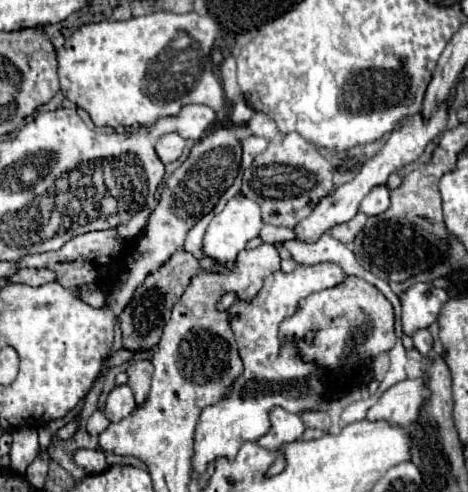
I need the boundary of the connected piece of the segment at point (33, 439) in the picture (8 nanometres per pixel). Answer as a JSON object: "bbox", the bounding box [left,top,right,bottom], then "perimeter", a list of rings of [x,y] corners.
{"bbox":[10,429,38,473],"perimeter":[[[16,429],[12,433],[14,441],[10,447],[10,459],[12,459],[12,469],[18,473],[24,473],[28,465],[38,457],[38,433],[36,429]]]}

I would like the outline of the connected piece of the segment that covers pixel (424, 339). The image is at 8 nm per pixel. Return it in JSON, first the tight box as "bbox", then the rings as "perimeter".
{"bbox":[412,329,432,357],"perimeter":[[[420,329],[420,331],[416,331],[416,335],[412,337],[412,341],[414,341],[414,347],[426,357],[430,351],[432,351],[432,335],[430,335],[430,331],[428,329]]]}

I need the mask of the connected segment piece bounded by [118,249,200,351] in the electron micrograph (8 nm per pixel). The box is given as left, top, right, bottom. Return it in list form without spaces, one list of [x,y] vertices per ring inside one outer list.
[[[180,249],[160,269],[156,269],[154,273],[150,273],[146,277],[146,281],[136,289],[132,301],[126,305],[124,313],[118,317],[126,349],[144,351],[144,349],[152,349],[152,347],[158,345],[158,341],[162,337],[162,331],[164,331],[164,325],[166,325],[166,319],[170,317],[172,307],[182,297],[182,293],[188,287],[190,279],[198,271],[200,271],[198,259],[192,253]]]

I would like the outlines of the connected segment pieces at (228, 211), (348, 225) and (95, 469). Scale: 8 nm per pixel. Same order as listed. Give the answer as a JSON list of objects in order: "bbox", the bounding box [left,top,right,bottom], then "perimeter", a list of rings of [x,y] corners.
[{"bbox":[204,193,264,261],"perimeter":[[[238,193],[236,197],[232,197],[228,201],[228,205],[224,207],[222,213],[218,213],[212,223],[208,225],[206,229],[206,235],[204,235],[204,253],[208,257],[212,257],[214,261],[234,261],[236,259],[236,253],[240,249],[246,247],[246,243],[254,237],[258,237],[260,229],[262,229],[264,221],[262,221],[262,207],[258,201]]]},{"bbox":[330,213,368,243],"perimeter":[[[356,213],[356,217],[354,217],[352,221],[346,221],[346,223],[340,223],[340,225],[336,225],[336,227],[332,227],[330,233],[332,233],[332,237],[336,237],[336,239],[340,239],[340,241],[350,243],[350,241],[354,241],[354,237],[360,233],[360,229],[364,227],[366,219],[368,219],[368,217],[366,217],[364,213]]]},{"bbox":[74,449,110,475],"perimeter":[[[78,449],[74,451],[74,463],[84,469],[86,475],[98,475],[104,473],[110,463],[106,461],[106,455],[100,449]]]}]

